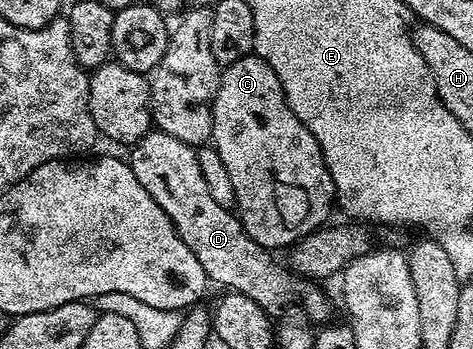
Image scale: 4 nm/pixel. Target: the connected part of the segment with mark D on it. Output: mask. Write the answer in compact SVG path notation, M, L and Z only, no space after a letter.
M152 130L140 138L129 152L128 163L132 174L136 174L140 186L156 198L156 206L168 214L180 238L188 242L192 254L196 254L200 266L204 266L207 281L214 283L215 280L223 284L223 289L252 298L252 302L259 304L271 318L277 317L278 308L295 300L302 307L307 321L326 322L331 319L330 300L322 286L285 267L282 269L270 257L273 256L271 249L252 240L237 215L212 199L204 182L204 174L200 171L195 145L180 142L180 138L172 138L172 134Z

